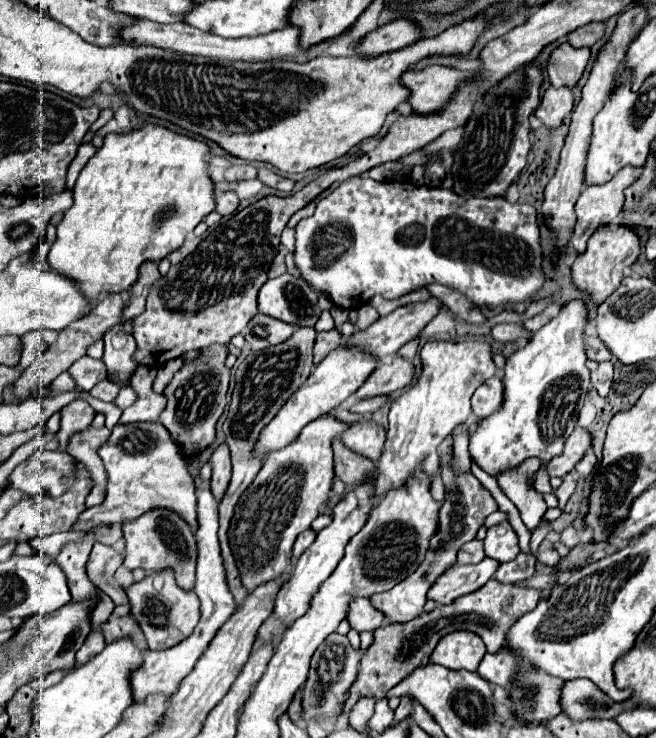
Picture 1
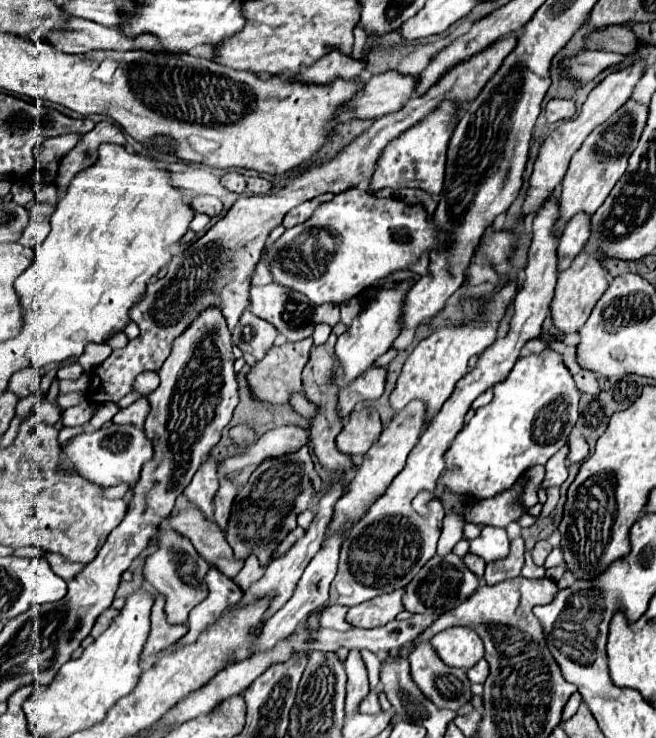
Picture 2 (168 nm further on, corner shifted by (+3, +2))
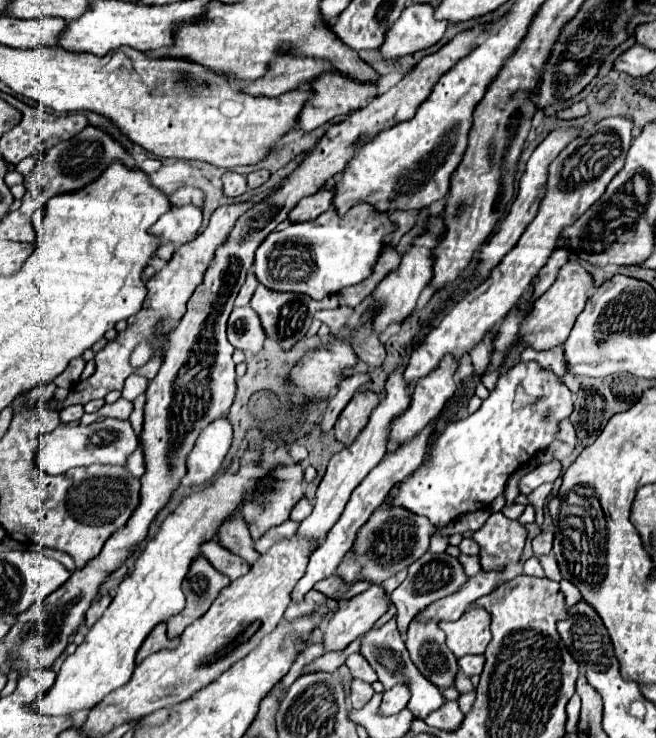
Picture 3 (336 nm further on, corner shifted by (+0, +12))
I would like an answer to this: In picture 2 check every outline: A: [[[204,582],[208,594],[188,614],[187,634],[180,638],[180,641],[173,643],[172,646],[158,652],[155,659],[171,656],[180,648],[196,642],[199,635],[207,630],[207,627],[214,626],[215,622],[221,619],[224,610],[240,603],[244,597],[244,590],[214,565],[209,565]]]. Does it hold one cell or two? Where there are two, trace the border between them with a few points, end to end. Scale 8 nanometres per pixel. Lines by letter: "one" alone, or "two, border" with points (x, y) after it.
A: one

